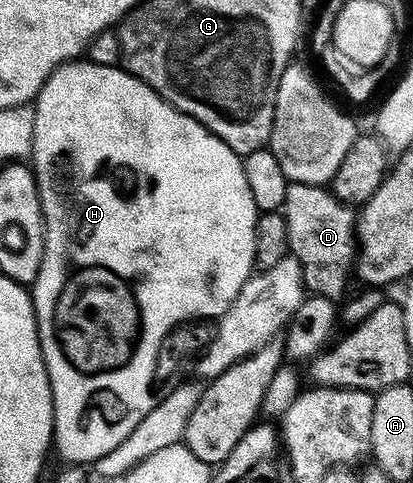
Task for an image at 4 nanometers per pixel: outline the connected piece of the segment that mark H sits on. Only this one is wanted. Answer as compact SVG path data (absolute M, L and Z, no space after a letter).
M75 59L67 61L65 65L60 65L56 72L44 83L44 87L38 92L34 106L34 152L32 154L32 168L34 178L38 181L38 194L42 204L42 221L46 224L46 242L44 243L44 259L38 272L38 278L34 280L32 286L32 300L34 302L34 318L38 324L38 342L42 348L42 358L48 371L50 380L50 390L54 400L54 435L52 438L52 449L56 454L63 457L63 462L71 465L85 466L87 463L99 461L108 451L120 447L124 439L152 411L150 405L150 369L154 369L154 349L158 349L158 337L166 333L166 325L170 321L178 321L178 317L186 317L186 313L222 313L240 295L240 287L252 276L252 270L255 268L254 263L254 232L258 222L260 211L254 205L252 191L248 191L248 179L244 179L242 170L242 157L233 153L215 133L209 133L196 119L192 119L186 113L182 113L176 106L169 105L164 98L152 87L148 87L140 79L136 79L132 74L126 72L125 68L118 65L101 65L89 59Z

